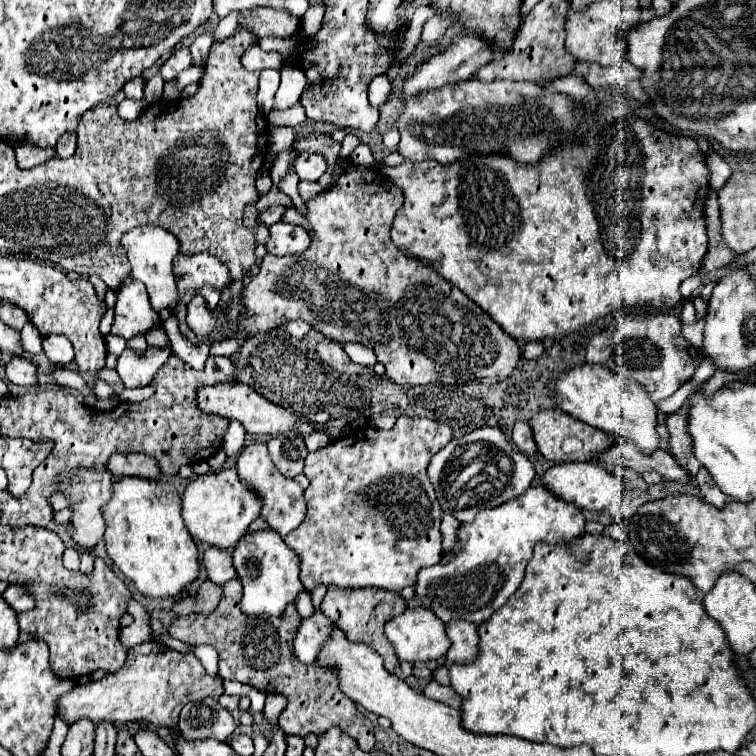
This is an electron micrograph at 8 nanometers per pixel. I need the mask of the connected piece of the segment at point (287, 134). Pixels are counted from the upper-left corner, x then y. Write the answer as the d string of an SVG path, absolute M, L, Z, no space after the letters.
M274 127L270 131L270 141L268 141L268 151L274 151L274 153L280 153L280 151L286 151L286 149L292 149L294 143L294 129L292 127Z

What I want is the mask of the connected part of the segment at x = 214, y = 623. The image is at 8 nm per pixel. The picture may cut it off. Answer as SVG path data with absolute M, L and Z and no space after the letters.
M232 579L228 583L222 585L222 599L216 607L214 613L210 615L186 615L186 617L174 617L170 627L168 627L168 635L180 639L182 643L190 643L190 645L214 645L218 651L218 675L222 679L234 679L246 685L256 687L262 693L280 693L288 699L288 707L284 709L284 713L280 715L278 723L282 727L282 731L286 731L288 735L298 735L298 737L306 737L308 733L314 735L324 735L324 731L328 731L330 727L340 727L346 735L356 737L356 743L362 751L372 751L376 739L372 733L372 723L358 711L358 707L338 689L336 677L328 671L328 669L318 669L316 665L302 665L294 655L292 655L292 639L302 623L296 605L290 603L284 611L284 615L280 617L250 617L244 615L240 611L240 579Z

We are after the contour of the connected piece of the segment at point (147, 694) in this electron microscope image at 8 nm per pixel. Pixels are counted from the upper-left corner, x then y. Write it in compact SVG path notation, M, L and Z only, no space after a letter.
M146 641L128 649L128 659L118 671L106 675L100 681L92 681L90 685L76 685L70 695L60 697L58 709L68 725L82 717L88 717L94 723L146 721L156 727L164 725L168 729L174 729L180 709L186 703L202 697L218 699L220 695L224 695L222 679L208 675L194 653L180 653L156 641Z

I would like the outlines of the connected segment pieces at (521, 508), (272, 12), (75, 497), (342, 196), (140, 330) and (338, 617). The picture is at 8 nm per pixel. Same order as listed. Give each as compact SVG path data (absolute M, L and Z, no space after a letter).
M542 483L532 485L524 495L518 495L496 509L480 511L472 523L462 525L462 549L452 557L446 553L436 567L420 571L416 601L432 609L444 623L450 619L466 619L480 625L520 587L536 543L564 545L584 533L584 523L586 519L574 503L562 501Z
M258 7L238 13L238 27L248 29L258 37L292 37L300 31L300 19L294 19L288 11L278 11L270 7Z
M70 469L56 475L56 493L62 493L68 499L68 507L72 509L70 523L74 527L72 531L72 541L76 543L78 549L92 549L104 535L104 519L100 519L100 507L108 503L110 497L110 487L112 487L112 475L108 471L92 471L92 469Z
M348 133L342 141L340 175L336 175L336 183L326 193L306 203L308 221L312 225L312 245L308 251L292 257L276 257L268 253L262 259L260 271L242 287L242 311L234 327L230 325L230 301L220 301L216 307L206 303L208 311L216 319L216 329L210 335L210 341L220 343L230 337L270 333L288 321L302 319L328 339L342 337L342 341L360 341L364 347L372 347L376 351L376 359L386 367L386 377L400 385L428 385L434 381L496 385L508 379L522 357L516 339L512 339L458 287L442 279L422 261L406 257L394 247L390 241L390 227L396 211L404 203L404 195L400 187L386 181L386 175L350 165L348 157L356 147L358 139Z
M128 279L120 291L116 291L118 303L114 307L116 317L112 325L112 335L120 335L126 341L136 335L146 335L152 327L162 327L162 319L152 311L144 287L136 279Z
M328 587L326 595L324 595L324 601L320 605L320 611L330 621L334 621L340 629L344 629L348 639L368 643L368 647L372 647L384 659L386 671L394 671L396 669L398 657L396 657L392 645L388 643L388 639L384 635L384 625L386 625L388 619L396 617L404 609L406 609L406 601L400 597L400 593L384 591L384 589L376 589L376 587L360 587L360 589Z

